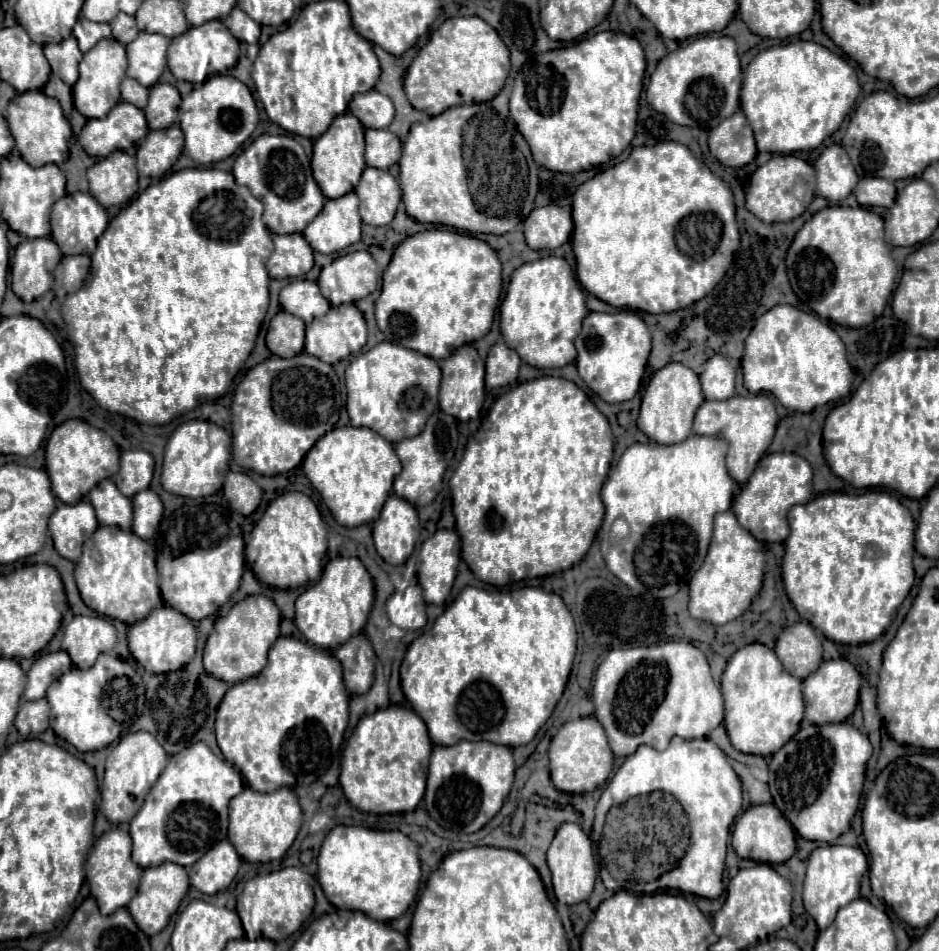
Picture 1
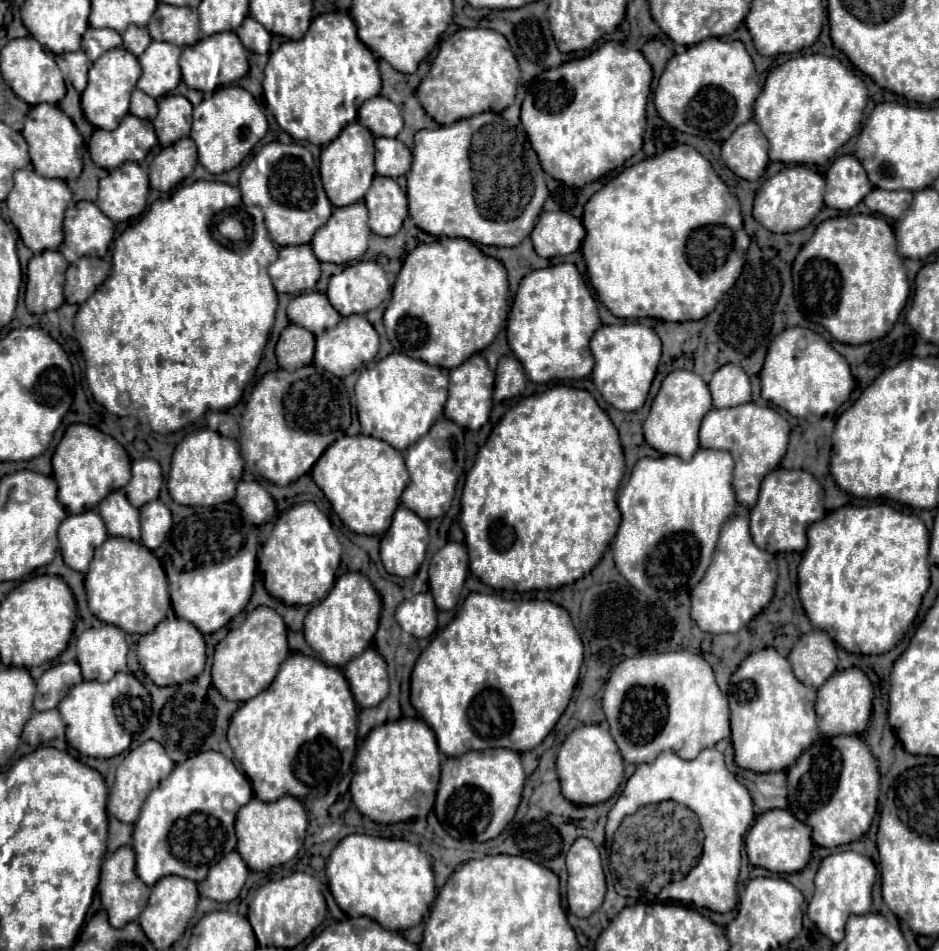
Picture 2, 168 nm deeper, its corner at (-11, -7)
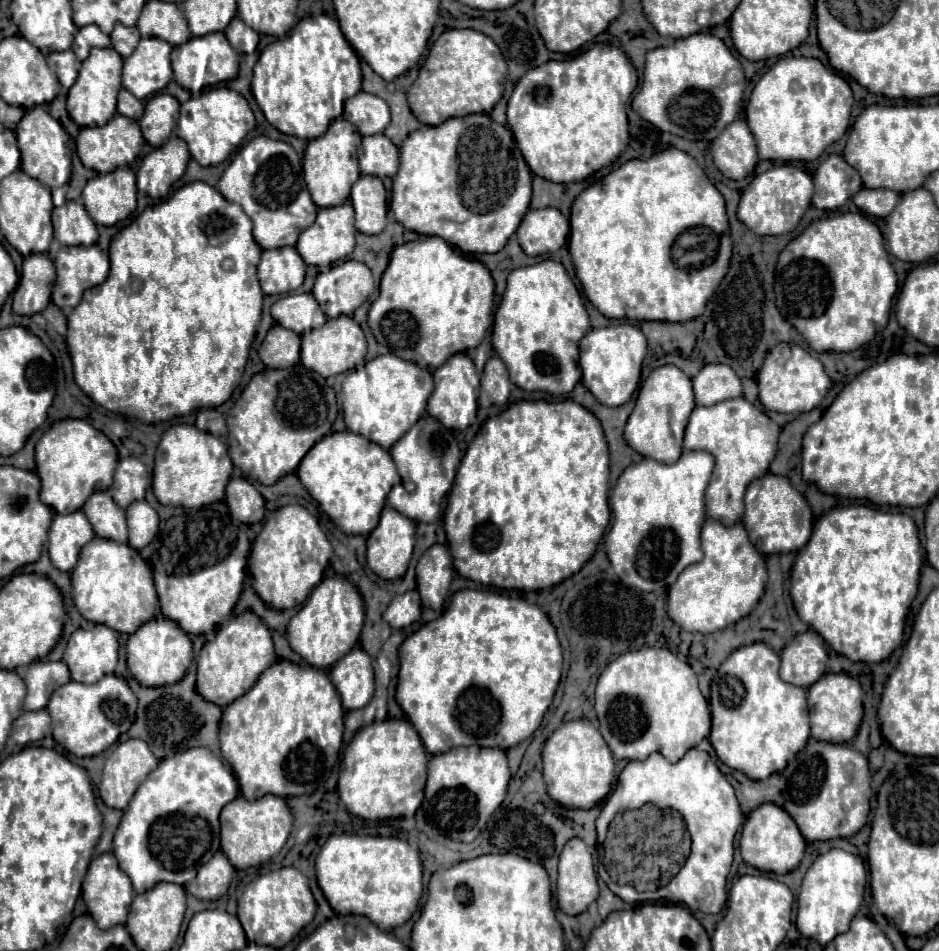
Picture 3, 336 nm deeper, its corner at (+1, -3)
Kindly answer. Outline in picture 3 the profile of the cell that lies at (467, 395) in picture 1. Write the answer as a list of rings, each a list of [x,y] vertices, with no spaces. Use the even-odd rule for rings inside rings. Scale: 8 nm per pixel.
[[[467,354],[451,356],[443,366],[433,370],[435,388],[427,402],[427,414],[437,418],[445,428],[465,430],[475,422],[477,414],[477,394],[479,394],[479,374],[475,370],[473,360]]]

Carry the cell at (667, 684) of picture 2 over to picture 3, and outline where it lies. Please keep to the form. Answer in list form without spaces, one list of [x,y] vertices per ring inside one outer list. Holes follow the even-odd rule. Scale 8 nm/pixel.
[[[641,648],[615,658],[599,676],[595,690],[595,710],[599,718],[599,732],[617,760],[647,760],[649,754],[659,752],[669,762],[677,762],[687,750],[709,736],[711,728],[709,704],[697,688],[695,672],[687,662],[679,660],[667,648]]]

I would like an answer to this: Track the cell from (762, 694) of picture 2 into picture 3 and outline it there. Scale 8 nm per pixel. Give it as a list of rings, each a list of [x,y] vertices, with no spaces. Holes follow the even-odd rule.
[[[755,642],[735,650],[717,670],[711,682],[711,734],[709,742],[715,748],[717,758],[733,770],[743,772],[751,780],[767,780],[771,774],[781,772],[785,764],[807,744],[809,740],[809,708],[807,690],[787,684],[779,678],[779,656]]]

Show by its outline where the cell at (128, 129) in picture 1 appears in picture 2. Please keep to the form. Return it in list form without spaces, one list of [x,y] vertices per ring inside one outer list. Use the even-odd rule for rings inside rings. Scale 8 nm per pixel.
[[[127,114],[115,130],[93,132],[89,140],[89,154],[97,166],[113,170],[125,160],[145,160],[145,156],[155,144],[157,134],[153,124],[149,120]]]

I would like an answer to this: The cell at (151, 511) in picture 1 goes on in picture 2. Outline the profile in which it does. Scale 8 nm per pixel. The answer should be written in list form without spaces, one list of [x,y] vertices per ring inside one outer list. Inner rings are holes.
[[[153,500],[140,508],[139,512],[141,540],[149,550],[155,550],[170,536],[173,524],[171,510],[161,500]]]

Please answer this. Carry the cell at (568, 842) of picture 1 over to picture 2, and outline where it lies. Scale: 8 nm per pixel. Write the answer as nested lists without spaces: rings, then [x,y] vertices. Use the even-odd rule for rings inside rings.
[[[577,838],[567,852],[567,904],[579,918],[591,916],[605,896],[601,856],[589,838]]]

